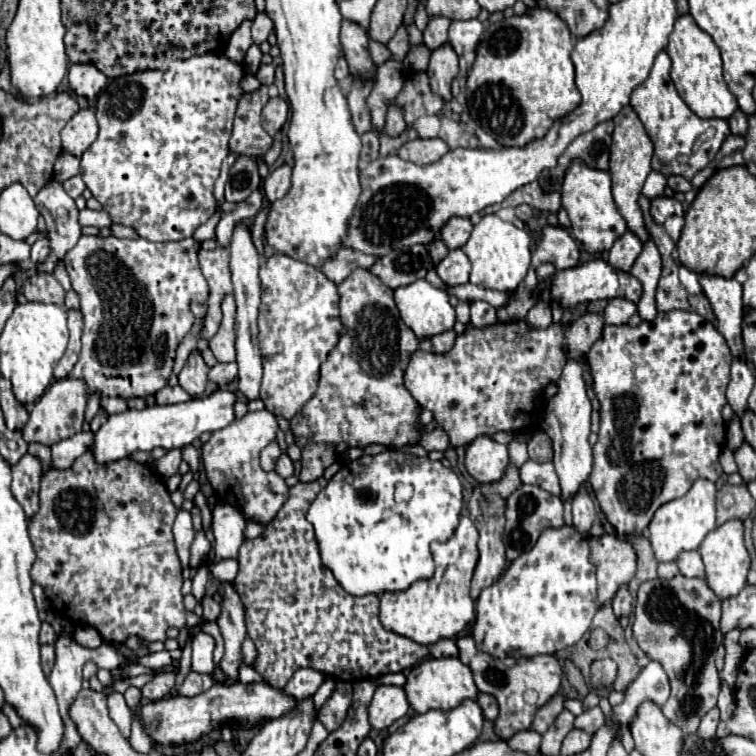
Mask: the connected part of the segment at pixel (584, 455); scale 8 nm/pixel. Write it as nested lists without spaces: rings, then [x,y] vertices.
[[[573,359],[567,361],[563,375],[557,381],[557,387],[559,387],[559,393],[545,403],[541,429],[553,441],[553,451],[555,451],[553,463],[555,463],[555,471],[557,471],[557,477],[561,483],[561,501],[567,501],[567,499],[575,497],[577,491],[587,483],[587,477],[589,477],[591,465],[593,465],[593,453],[591,453],[591,445],[589,445],[591,401],[587,397],[587,389],[585,389],[585,381],[583,381],[583,369],[579,367],[577,361],[573,361]]]

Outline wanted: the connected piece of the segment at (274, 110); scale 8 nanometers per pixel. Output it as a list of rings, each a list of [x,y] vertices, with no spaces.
[[[281,97],[269,99],[267,105],[263,107],[263,129],[269,135],[275,135],[285,125],[287,113],[289,113],[289,107]]]

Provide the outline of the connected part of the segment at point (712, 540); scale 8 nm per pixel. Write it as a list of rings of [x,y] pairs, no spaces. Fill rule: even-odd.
[[[727,521],[725,525],[713,529],[713,533],[709,533],[709,537],[705,537],[705,541],[701,543],[699,553],[703,557],[705,571],[707,571],[705,581],[709,589],[721,601],[735,597],[747,585],[747,571],[749,571],[751,557],[743,545],[743,523],[741,521]]]

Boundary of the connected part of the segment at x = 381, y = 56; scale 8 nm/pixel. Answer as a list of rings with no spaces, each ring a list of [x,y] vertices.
[[[369,41],[371,45],[369,45],[369,51],[371,51],[371,57],[373,57],[373,61],[377,63],[377,65],[383,65],[385,61],[389,61],[393,55],[391,55],[391,51],[385,47],[385,45],[381,45],[381,43],[375,43],[375,41]]]

